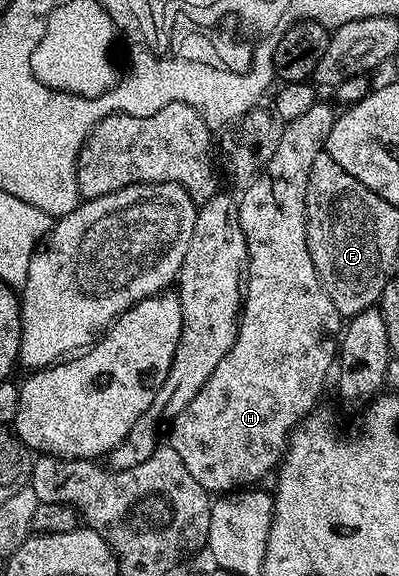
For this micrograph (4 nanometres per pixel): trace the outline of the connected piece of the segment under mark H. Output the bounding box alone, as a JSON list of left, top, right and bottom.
[169,101,341,493]

